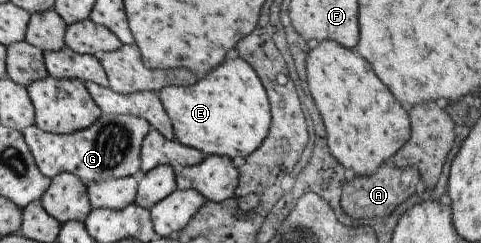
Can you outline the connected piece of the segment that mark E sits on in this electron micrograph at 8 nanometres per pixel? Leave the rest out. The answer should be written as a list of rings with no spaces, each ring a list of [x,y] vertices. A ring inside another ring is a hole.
[[[240,56],[224,60],[190,86],[165,86],[158,93],[173,124],[175,140],[204,154],[246,158],[268,134],[272,113],[267,92],[252,65]]]

